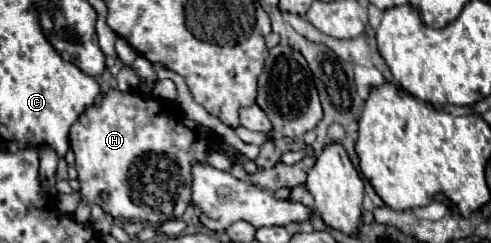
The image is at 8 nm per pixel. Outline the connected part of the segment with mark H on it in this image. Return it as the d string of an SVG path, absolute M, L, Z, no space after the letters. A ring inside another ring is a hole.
M109 89L103 93L99 105L91 105L79 115L71 127L69 139L75 153L75 167L79 171L81 195L89 203L99 205L113 219L157 225L171 217L179 219L185 213L191 203L191 163L207 165L207 155L219 151L219 137L209 127L183 115L177 103L163 103L161 99L141 95L143 93L139 91L121 93L119 89ZM103 193L107 199L101 197Z

